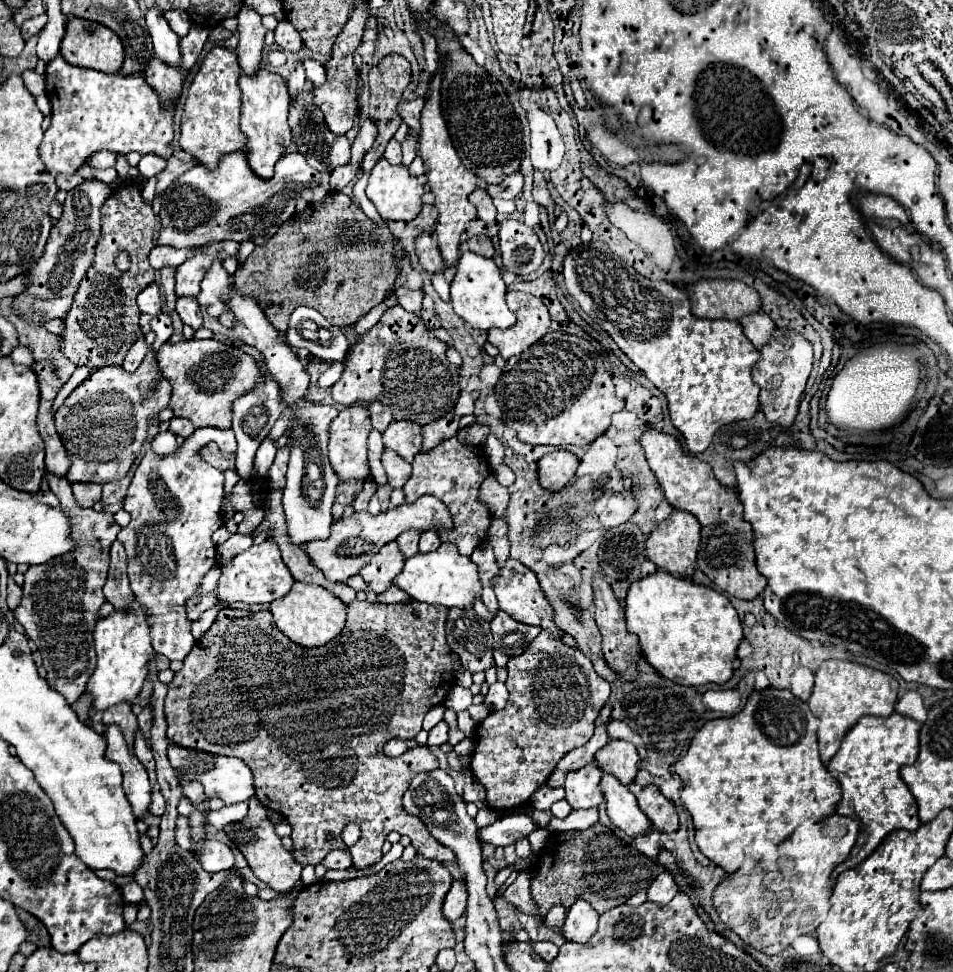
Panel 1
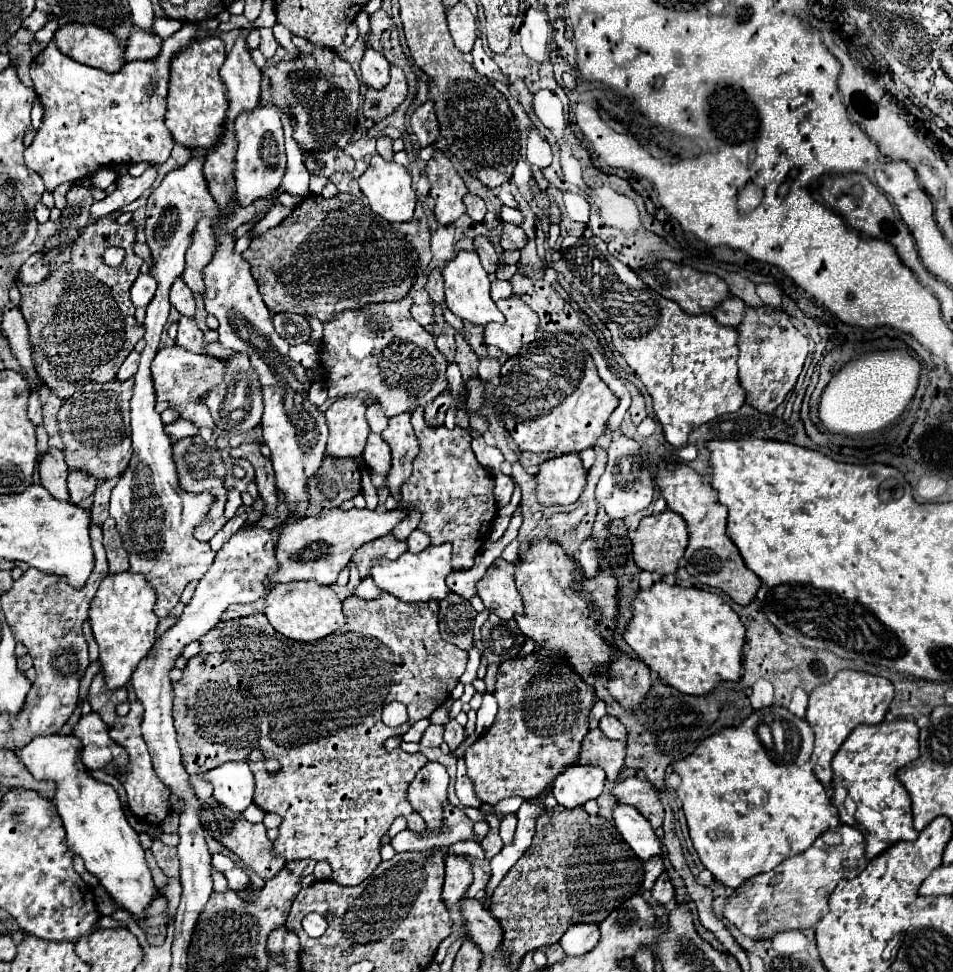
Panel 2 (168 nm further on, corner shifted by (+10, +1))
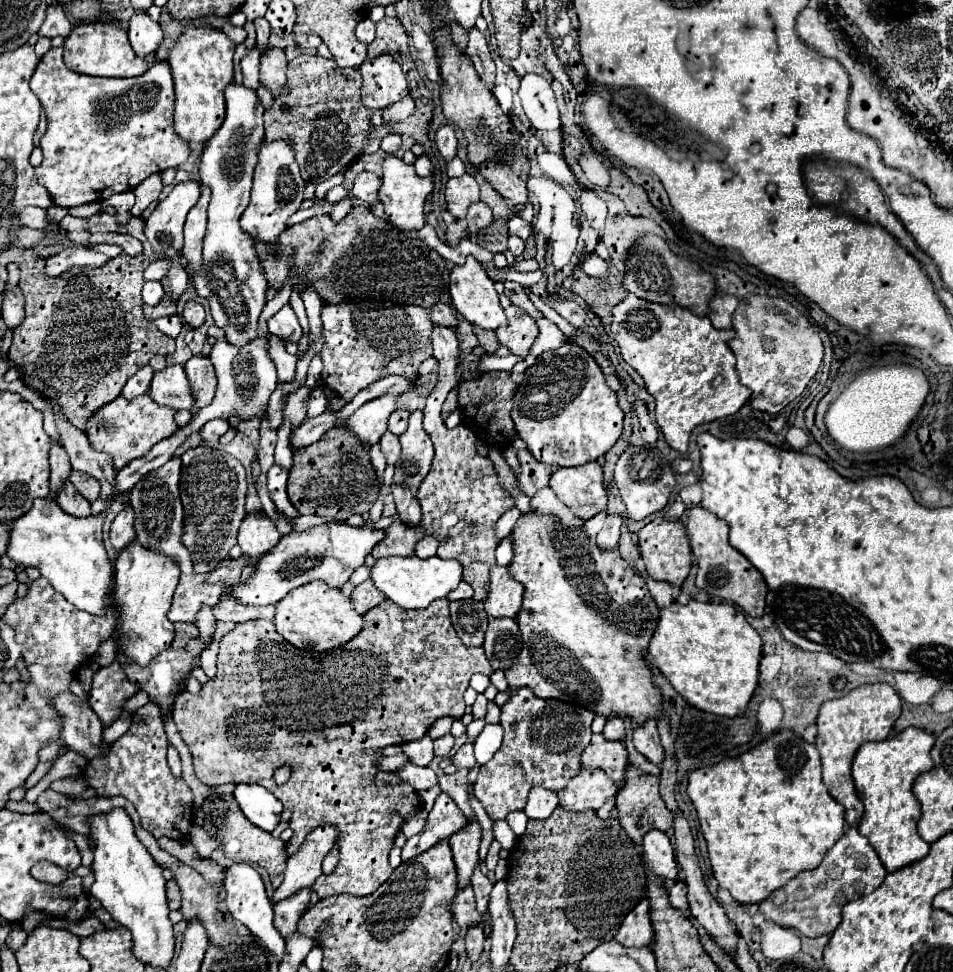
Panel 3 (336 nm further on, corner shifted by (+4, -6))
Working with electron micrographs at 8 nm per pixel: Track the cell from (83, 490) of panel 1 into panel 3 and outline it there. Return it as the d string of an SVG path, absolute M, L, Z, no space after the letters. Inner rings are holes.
M73 470L71 476L69 476L69 480L75 484L75 488L79 490L79 494L81 494L85 500L95 502L95 500L99 498L99 484L97 484L97 480L95 480L93 476L87 476L87 474L83 474L83 472Z

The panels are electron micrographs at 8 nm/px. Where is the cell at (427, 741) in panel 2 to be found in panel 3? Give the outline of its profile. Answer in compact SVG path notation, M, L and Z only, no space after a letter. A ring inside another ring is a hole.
M445 734L435 740L435 756L447 756L455 746L455 738L451 734Z

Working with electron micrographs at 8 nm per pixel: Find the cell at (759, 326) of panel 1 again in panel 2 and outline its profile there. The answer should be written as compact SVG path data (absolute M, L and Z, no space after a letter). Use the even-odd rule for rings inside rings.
M727 297L725 301L721 301L715 311L713 311L713 317L717 323L721 325L731 325L731 327L737 327L739 319L743 319L743 309L745 309L745 303L739 299L739 297Z

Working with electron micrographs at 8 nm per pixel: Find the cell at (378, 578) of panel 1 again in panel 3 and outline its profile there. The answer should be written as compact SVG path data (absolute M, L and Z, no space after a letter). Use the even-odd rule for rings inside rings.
M395 520L385 532L387 536L371 552L375 560L387 556L415 556L415 544L425 536L419 526L411 528L401 524L401 520Z

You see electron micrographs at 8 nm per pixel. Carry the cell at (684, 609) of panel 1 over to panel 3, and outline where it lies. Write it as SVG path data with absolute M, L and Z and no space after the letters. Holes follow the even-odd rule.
M673 602L661 608L647 658L691 706L717 716L737 716L745 712L757 686L761 636L733 604Z

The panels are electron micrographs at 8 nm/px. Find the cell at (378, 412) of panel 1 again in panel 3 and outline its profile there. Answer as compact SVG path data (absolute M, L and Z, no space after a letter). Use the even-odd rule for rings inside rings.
M395 410L387 420L387 430L395 432L395 436L403 434L405 428L407 428L407 418L409 418L407 410Z

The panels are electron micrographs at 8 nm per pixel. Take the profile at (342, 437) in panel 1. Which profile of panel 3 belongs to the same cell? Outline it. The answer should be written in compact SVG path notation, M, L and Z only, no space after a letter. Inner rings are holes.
M385 394L381 398L375 398L371 402L365 402L363 406L359 406L347 418L345 428L349 428L349 432L353 432L353 436L357 440L361 440L363 444L373 446L385 434L387 418L393 410L395 410L395 396Z

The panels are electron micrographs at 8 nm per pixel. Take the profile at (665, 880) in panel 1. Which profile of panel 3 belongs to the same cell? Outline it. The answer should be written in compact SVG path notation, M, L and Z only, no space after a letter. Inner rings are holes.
M675 882L671 888L669 888L669 902L673 904L673 908L677 910L687 910L687 888L683 882Z

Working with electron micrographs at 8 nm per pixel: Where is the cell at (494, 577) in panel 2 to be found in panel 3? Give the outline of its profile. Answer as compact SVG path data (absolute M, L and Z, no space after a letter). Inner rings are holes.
M507 566L491 568L491 590L485 600L485 612L491 618L517 618L523 600L523 586L511 578Z

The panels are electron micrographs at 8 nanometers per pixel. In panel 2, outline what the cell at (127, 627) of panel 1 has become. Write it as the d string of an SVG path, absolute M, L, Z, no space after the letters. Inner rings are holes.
M131 571L109 573L103 579L95 599L91 601L91 629L99 645L99 661L103 663L101 671L105 673L105 683L109 689L127 685L131 673L135 671L135 665L139 665L139 661L147 657L151 645L157 641L157 615L153 613L155 601L157 593L149 585L145 575Z

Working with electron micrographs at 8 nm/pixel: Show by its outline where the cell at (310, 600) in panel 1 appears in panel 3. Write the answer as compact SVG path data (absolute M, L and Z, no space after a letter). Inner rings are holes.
M309 582L291 590L281 602L277 602L275 626L277 632L295 648L325 652L343 646L347 640L357 636L361 632L363 620L353 608L351 600L345 598L339 588L329 588L323 582Z

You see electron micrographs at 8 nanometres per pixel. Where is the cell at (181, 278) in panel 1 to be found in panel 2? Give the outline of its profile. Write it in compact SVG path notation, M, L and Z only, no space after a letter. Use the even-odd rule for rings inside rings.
M179 277L179 281L175 281L175 287L171 287L171 305L187 317L193 317L195 313L195 299L193 293L183 285L183 279Z

